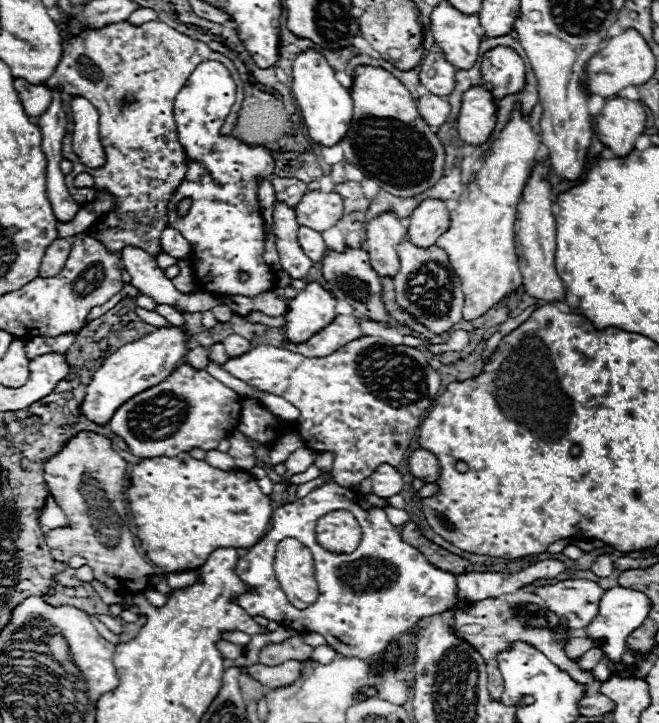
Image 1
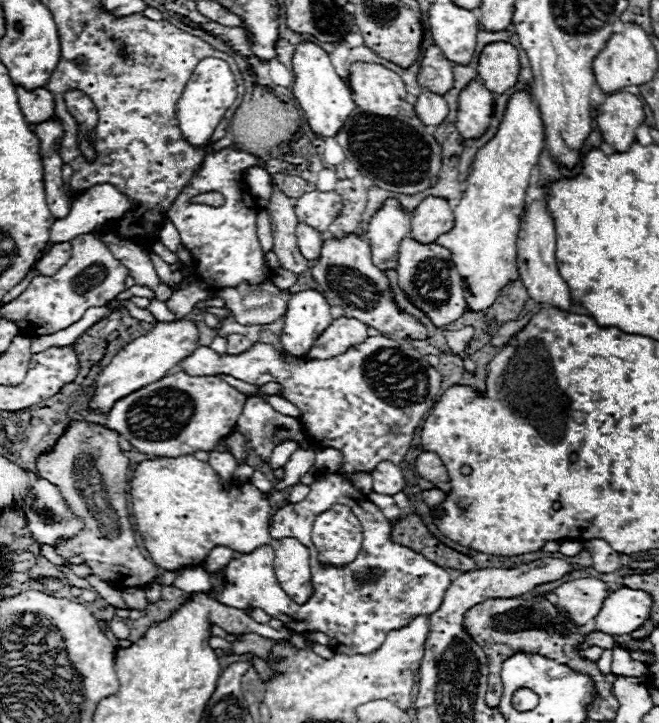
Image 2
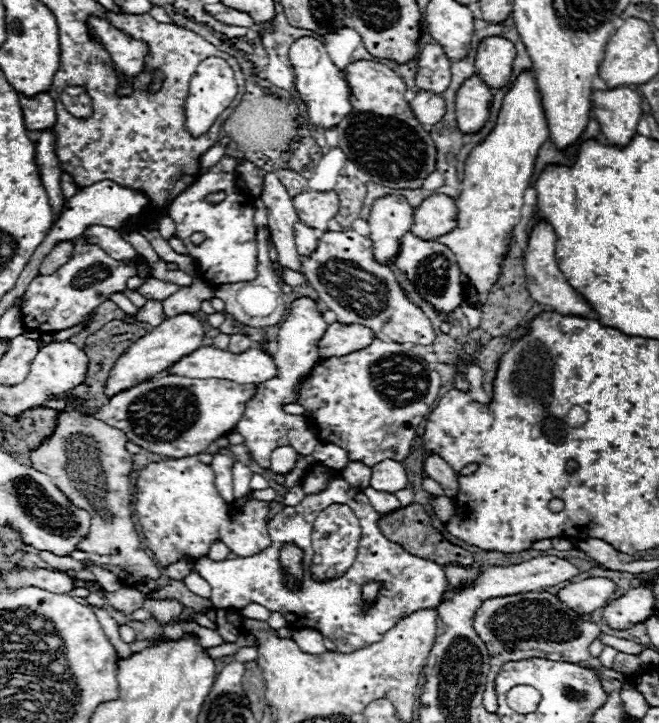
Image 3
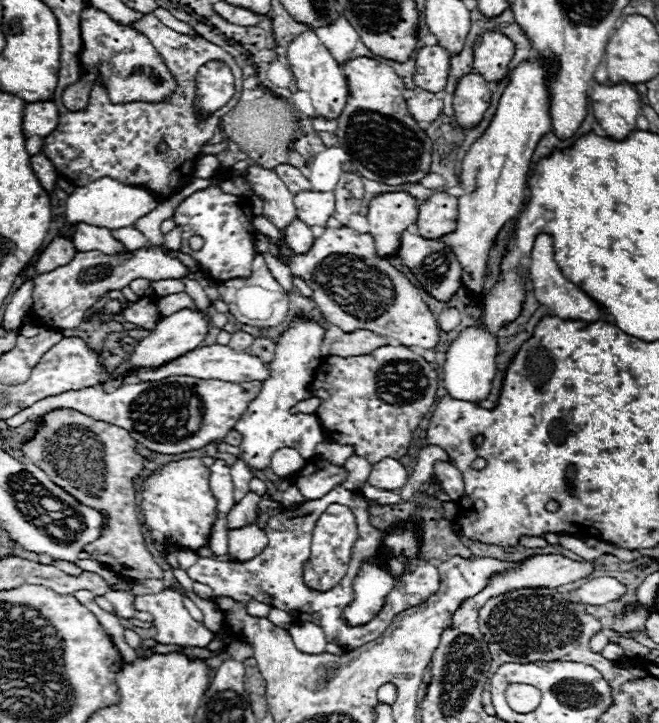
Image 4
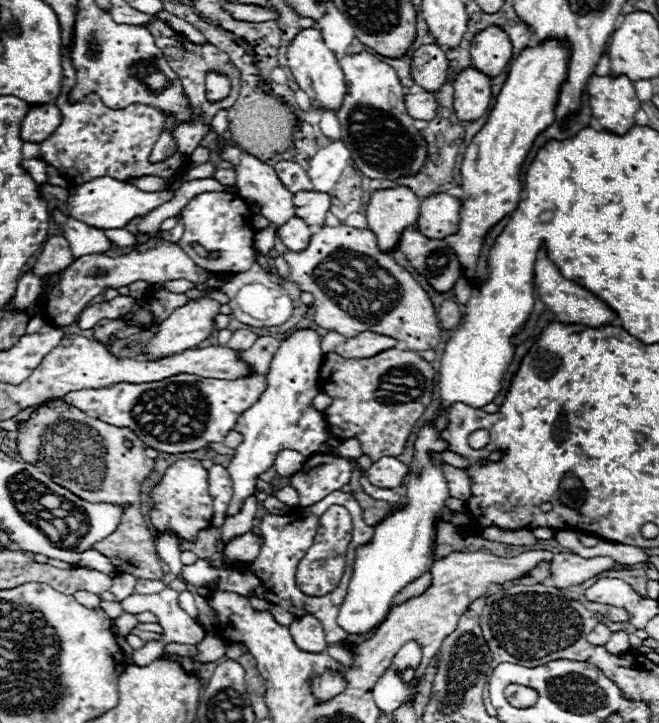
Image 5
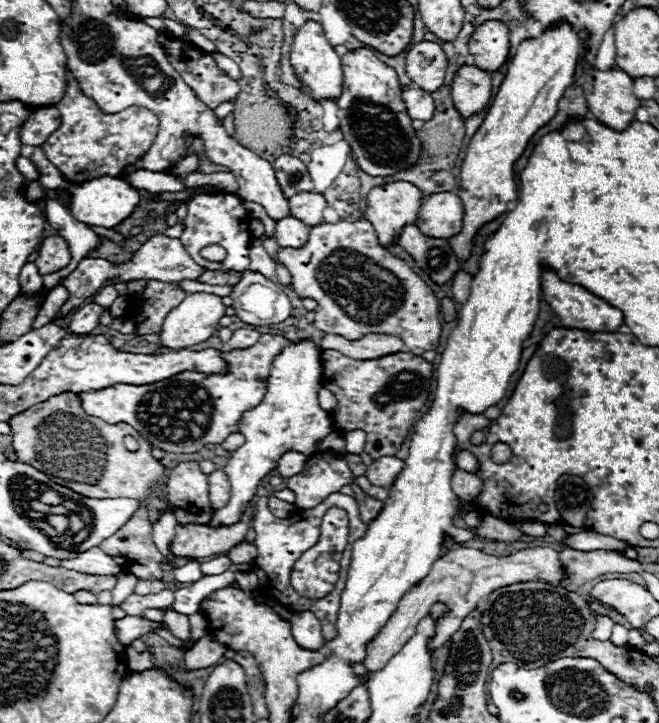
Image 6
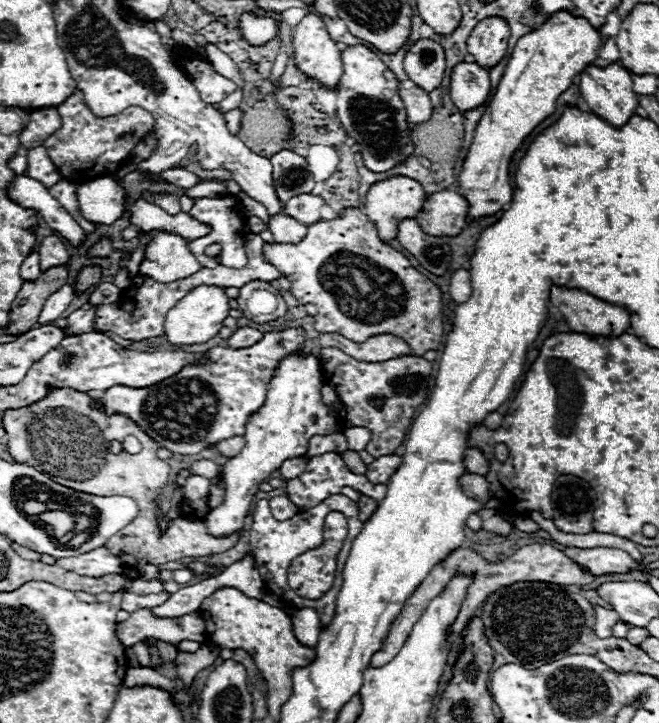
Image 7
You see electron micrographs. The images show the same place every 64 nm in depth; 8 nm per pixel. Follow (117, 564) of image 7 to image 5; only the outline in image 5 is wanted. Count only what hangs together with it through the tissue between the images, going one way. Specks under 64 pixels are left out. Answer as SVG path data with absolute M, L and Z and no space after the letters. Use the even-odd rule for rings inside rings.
M94 548L82 552L80 561L77 564L72 564L72 566L74 568L94 568L94 570L111 577L115 577L116 574L116 566L106 556L102 556L98 550L94 550Z

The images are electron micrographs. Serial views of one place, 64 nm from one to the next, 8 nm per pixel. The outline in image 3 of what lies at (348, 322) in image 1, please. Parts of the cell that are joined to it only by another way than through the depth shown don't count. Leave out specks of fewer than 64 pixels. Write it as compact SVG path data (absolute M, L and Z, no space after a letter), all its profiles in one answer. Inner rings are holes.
M330 324L318 344L320 358L332 358L332 356L346 356L350 352L366 348L376 334L360 324L344 326L344 324Z

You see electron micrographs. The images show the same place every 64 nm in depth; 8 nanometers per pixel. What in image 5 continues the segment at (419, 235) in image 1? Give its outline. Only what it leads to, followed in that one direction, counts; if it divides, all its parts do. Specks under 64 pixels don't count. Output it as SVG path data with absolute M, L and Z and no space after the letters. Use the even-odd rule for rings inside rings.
M448 192L428 196L422 200L416 226L424 236L450 236L460 226L460 200Z

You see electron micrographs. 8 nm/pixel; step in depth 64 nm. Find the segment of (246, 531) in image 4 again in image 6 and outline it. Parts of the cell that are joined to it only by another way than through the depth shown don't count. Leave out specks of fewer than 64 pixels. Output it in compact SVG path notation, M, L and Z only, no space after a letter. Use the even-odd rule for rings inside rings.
M240 542L238 546L234 546L230 552L228 552L230 560L234 564L244 564L244 562L252 562L256 558L256 548L254 544L246 544L246 542Z

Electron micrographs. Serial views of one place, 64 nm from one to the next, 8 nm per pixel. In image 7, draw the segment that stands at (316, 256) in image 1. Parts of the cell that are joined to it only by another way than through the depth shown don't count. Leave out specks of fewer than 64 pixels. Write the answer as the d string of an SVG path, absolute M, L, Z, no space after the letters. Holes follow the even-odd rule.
M278 214L278 216L270 216L268 222L268 230L272 232L276 242L284 242L284 244L298 244L304 236L306 236L306 226L286 214Z

